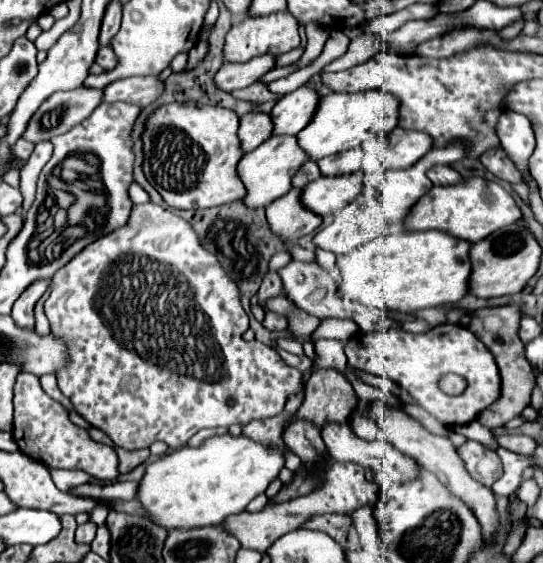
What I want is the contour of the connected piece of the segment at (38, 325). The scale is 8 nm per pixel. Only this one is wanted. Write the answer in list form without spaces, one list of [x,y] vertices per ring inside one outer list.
[[[48,289],[34,307],[35,329],[38,329],[38,333],[48,333],[48,329],[50,329],[50,323],[44,315],[44,301],[47,300],[49,294]]]

